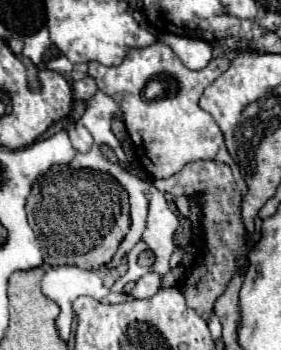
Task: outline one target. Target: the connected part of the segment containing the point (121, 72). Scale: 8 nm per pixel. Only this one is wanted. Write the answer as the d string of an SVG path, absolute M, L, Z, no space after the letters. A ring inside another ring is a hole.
M156 41L148 47L130 49L126 59L114 67L104 67L92 61L88 63L88 75L96 79L100 91L118 101L140 163L154 179L166 179L178 173L186 163L216 157L218 147L222 145L222 133L212 115L200 109L198 99L202 97L204 89L228 67L228 59L216 57L202 71L190 71L180 63L176 53L168 45ZM158 77L176 81L176 93L148 101L144 97L144 87L150 79Z

